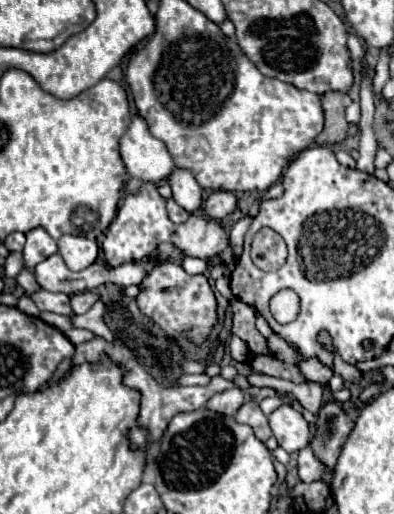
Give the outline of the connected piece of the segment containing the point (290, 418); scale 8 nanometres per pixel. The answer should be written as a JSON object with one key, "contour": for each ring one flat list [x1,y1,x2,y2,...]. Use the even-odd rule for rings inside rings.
{"contour":[[282,404,268,416,268,424,272,428,274,438,278,440,278,446,282,446,286,452,298,452,308,444,308,424,300,412,296,412,292,406]]}

